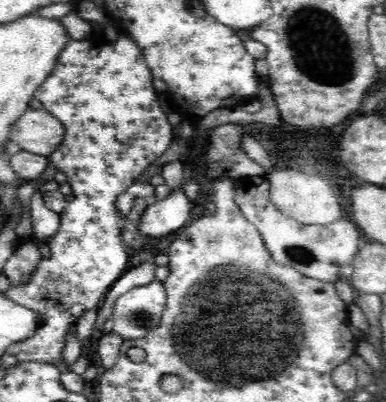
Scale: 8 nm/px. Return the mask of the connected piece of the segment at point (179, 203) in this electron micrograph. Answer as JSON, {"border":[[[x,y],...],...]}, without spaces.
{"border":[[[183,187],[175,188],[163,200],[151,200],[150,206],[145,210],[138,230],[143,235],[163,237],[170,233],[178,233],[184,225],[189,223],[190,208],[193,203],[188,199]]]}

